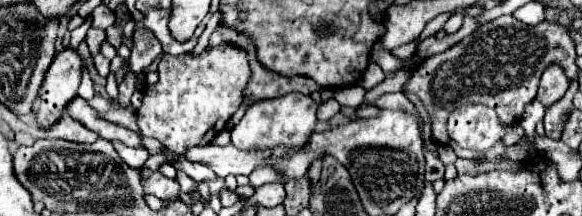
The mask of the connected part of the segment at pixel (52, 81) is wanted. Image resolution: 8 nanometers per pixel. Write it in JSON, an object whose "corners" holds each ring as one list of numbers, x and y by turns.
{"corners":[[65,48,61,54,55,56,51,68,47,70,45,82,39,90,39,106,35,108,37,126,47,130,59,122,67,102,77,96,77,88,81,82,81,58,77,50]]}

